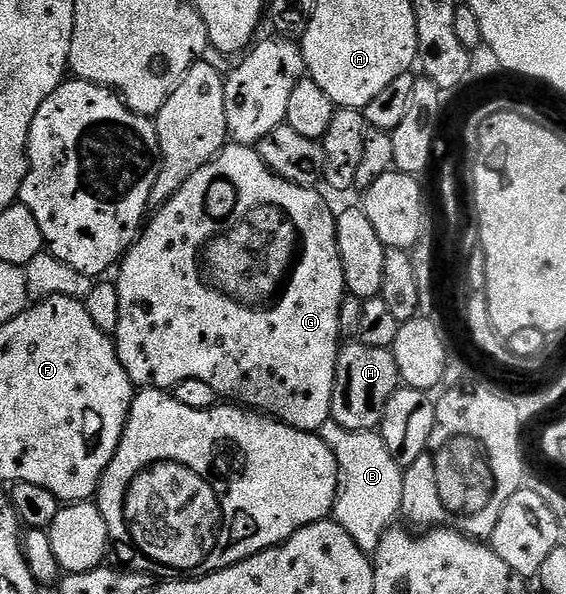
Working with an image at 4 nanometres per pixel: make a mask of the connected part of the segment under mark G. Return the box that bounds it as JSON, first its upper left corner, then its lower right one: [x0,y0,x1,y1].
[116,142,347,432]

